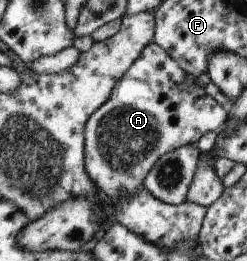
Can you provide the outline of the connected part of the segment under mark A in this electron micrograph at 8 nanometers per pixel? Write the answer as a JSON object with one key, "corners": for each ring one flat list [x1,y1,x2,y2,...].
{"corners":[[155,42,148,43,131,63,129,69,115,83,109,99,102,103,84,125,84,170,110,208,123,197,143,190,143,177,151,171,155,161,179,147,195,144,207,132,222,128,226,111,197,85]]}

